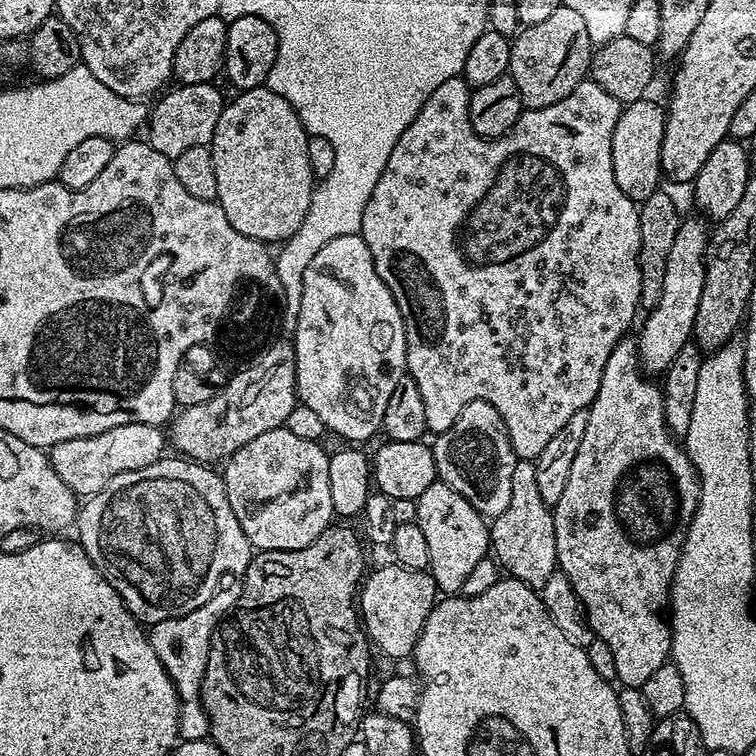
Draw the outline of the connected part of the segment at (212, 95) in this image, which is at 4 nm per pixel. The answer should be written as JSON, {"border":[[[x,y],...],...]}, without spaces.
{"border":[[[215,83],[180,84],[173,92],[165,91],[159,97],[161,100],[156,105],[151,105],[146,121],[147,143],[151,144],[154,150],[158,150],[158,154],[169,158],[175,158],[178,154],[190,150],[190,146],[211,145],[214,126],[218,126],[218,118],[222,118],[226,103],[226,96],[216,87]]]}

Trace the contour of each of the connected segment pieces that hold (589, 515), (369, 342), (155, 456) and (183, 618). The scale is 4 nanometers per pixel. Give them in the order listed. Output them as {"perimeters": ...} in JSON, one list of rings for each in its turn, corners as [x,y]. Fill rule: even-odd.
{"perimeters":[[[[625,338],[610,350],[610,358],[606,358],[606,370],[602,370],[602,386],[598,386],[598,394],[594,402],[586,410],[588,421],[586,422],[586,434],[582,434],[582,442],[578,446],[578,454],[574,463],[570,466],[570,479],[566,481],[566,487],[562,498],[552,508],[554,518],[554,538],[558,542],[558,558],[556,563],[559,571],[570,578],[570,586],[582,598],[582,606],[586,606],[588,621],[592,627],[595,639],[606,642],[614,654],[614,666],[616,667],[616,680],[625,688],[643,689],[646,678],[658,670],[658,666],[669,663],[672,655],[672,625],[666,615],[666,609],[670,604],[672,579],[678,558],[682,554],[684,539],[688,533],[690,522],[694,518],[696,502],[700,499],[700,473],[694,470],[687,452],[684,451],[681,441],[672,435],[672,431],[666,426],[666,414],[664,413],[664,394],[659,383],[649,378],[640,366],[640,354],[635,339]]],[[[342,234],[326,242],[326,246],[314,254],[302,278],[302,298],[294,327],[296,340],[293,339],[291,345],[296,352],[296,394],[299,403],[310,406],[310,410],[318,413],[329,433],[337,432],[348,442],[367,442],[381,431],[390,393],[400,380],[405,379],[406,330],[398,302],[394,302],[394,294],[390,294],[386,282],[378,278],[374,258],[370,258],[363,236]]],[[[127,424],[114,426],[110,430],[102,430],[102,434],[94,434],[86,438],[70,438],[68,442],[58,442],[50,450],[50,459],[54,466],[54,474],[70,486],[77,497],[87,498],[98,494],[118,474],[126,474],[130,470],[142,470],[142,466],[150,466],[158,462],[164,455],[166,436],[155,424]]],[[[225,579],[215,594],[206,598],[202,606],[198,606],[198,610],[190,610],[190,614],[182,614],[178,618],[166,618],[147,629],[150,646],[154,646],[154,654],[158,654],[158,662],[162,662],[178,694],[178,730],[181,741],[198,742],[209,739],[210,720],[200,698],[202,678],[206,674],[206,658],[210,658],[210,642],[216,627],[240,601],[240,586],[239,579]]]]}

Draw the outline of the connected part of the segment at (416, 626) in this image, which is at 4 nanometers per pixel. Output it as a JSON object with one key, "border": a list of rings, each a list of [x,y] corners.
{"border":[[[387,562],[363,577],[358,592],[358,612],[366,635],[384,656],[392,660],[408,660],[416,649],[422,626],[430,618],[430,610],[438,599],[438,589],[431,572],[410,570],[401,564]]]}

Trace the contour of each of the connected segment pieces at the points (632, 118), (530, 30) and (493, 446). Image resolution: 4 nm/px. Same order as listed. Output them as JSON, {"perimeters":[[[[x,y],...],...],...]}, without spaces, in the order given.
{"perimeters":[[[[652,98],[635,100],[621,107],[620,117],[614,126],[614,138],[610,142],[610,158],[614,162],[614,182],[626,198],[642,202],[661,187],[662,134],[666,112]]],[[[563,3],[543,22],[523,25],[512,40],[508,75],[514,78],[514,86],[518,86],[518,94],[522,98],[525,109],[545,108],[554,106],[554,102],[562,102],[562,98],[570,95],[578,86],[578,82],[582,82],[589,75],[593,51],[594,45],[586,30],[586,21],[577,12],[570,10],[570,6]]],[[[470,402],[458,414],[450,430],[435,437],[436,444],[431,445],[436,463],[437,477],[450,485],[478,514],[485,518],[495,518],[506,510],[510,502],[510,478],[518,459],[508,437],[502,414],[490,406],[490,402]]]]}

